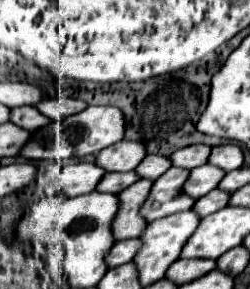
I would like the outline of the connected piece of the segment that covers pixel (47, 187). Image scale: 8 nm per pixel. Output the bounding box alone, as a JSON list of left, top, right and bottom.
[37,161,105,197]

